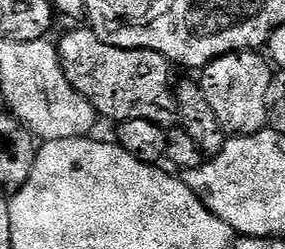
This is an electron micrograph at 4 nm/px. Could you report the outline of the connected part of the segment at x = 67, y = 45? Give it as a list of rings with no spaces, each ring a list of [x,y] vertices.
[[[79,28],[76,32],[69,33],[63,41],[58,41],[59,61],[71,85],[95,107],[100,117],[108,116],[109,119],[115,120],[114,122],[145,118],[165,129],[178,125],[181,119],[175,88],[173,81],[171,82],[173,68],[169,61],[153,50],[118,48],[104,39],[98,31],[95,32],[90,32],[87,28]]]

